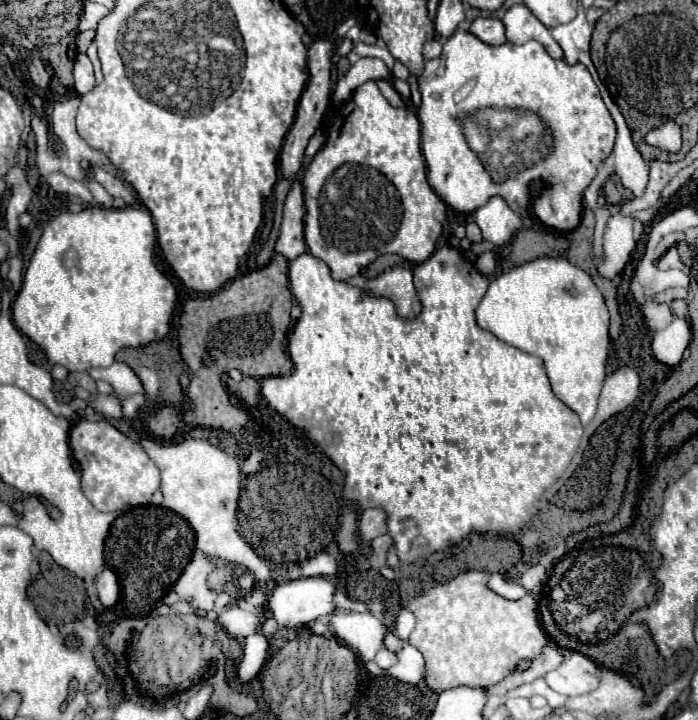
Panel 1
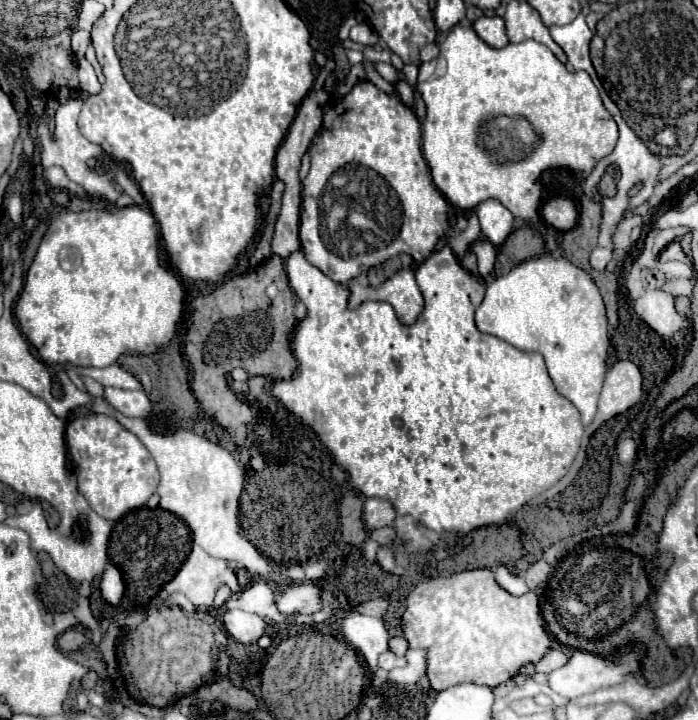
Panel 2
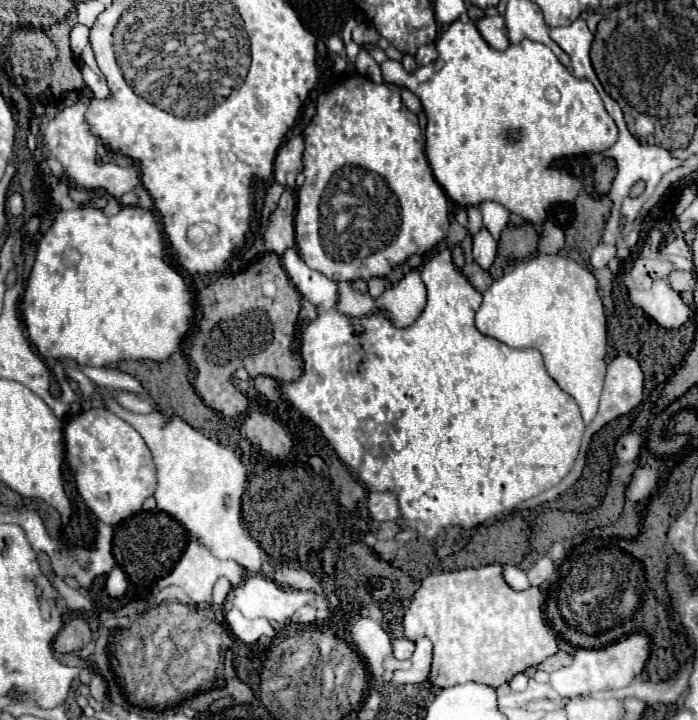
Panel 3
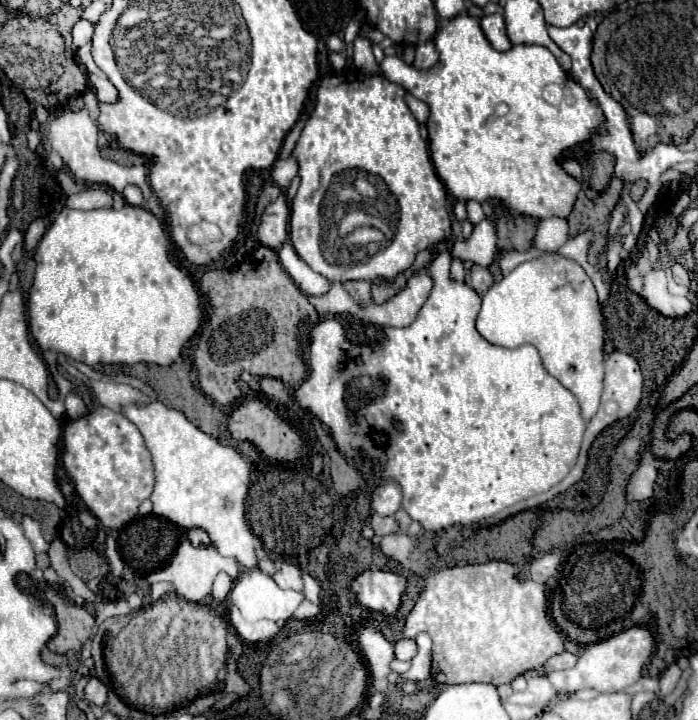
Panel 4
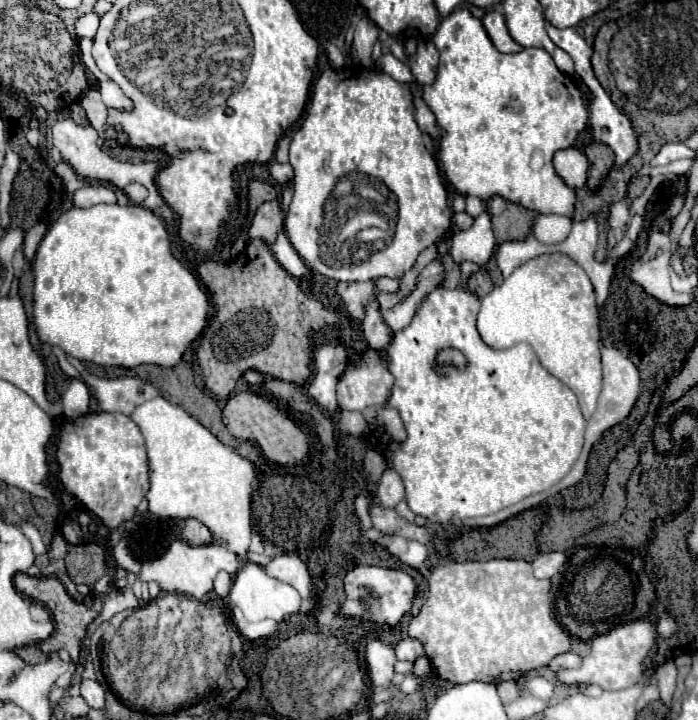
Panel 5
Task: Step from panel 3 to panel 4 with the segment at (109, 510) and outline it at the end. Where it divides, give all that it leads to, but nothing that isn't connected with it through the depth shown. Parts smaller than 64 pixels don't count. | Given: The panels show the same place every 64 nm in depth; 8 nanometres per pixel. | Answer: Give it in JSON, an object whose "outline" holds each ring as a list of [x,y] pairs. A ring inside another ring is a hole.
{"outline":[[[96,406],[92,412],[64,426],[62,464],[74,480],[76,492],[92,510],[92,514],[112,530],[122,528],[138,516],[142,500],[154,490],[152,456],[140,436],[140,430],[120,412]]]}

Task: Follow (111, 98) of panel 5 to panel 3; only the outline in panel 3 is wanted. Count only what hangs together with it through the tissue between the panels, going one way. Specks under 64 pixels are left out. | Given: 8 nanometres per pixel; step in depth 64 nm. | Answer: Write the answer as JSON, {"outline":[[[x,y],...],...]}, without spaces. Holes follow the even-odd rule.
{"outline":[[[82,64],[82,80],[84,80],[84,84],[92,90],[92,94],[94,94],[94,98],[104,98],[104,96],[108,96],[108,86],[106,86],[106,82],[102,80],[102,78],[98,78],[86,64]]]}

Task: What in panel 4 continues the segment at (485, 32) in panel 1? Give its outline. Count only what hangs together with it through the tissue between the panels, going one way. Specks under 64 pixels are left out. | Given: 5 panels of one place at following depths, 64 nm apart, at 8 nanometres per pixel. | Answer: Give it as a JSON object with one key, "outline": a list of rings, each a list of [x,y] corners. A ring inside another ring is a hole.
{"outline":[[[492,14],[492,16],[484,16],[480,20],[480,28],[486,36],[486,40],[498,50],[498,52],[506,52],[508,48],[512,48],[508,36],[506,36],[506,26],[504,26],[504,18],[502,14]]]}

